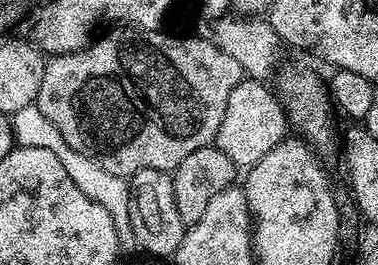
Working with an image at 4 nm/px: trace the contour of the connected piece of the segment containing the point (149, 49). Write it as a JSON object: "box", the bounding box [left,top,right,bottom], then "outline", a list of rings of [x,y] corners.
{"box":[35,27,245,179],"outline":[[[111,27],[108,29],[111,30],[104,37],[96,36],[85,48],[72,53],[56,53],[44,64],[41,91],[37,91],[35,106],[41,111],[41,115],[45,115],[45,119],[49,119],[49,123],[53,123],[53,127],[57,127],[57,131],[61,131],[61,139],[65,139],[65,143],[69,143],[73,151],[101,163],[101,167],[105,167],[105,171],[113,171],[113,175],[130,179],[143,169],[173,171],[181,163],[181,159],[193,155],[193,151],[214,142],[217,131],[221,127],[221,119],[225,115],[225,103],[229,103],[229,95],[233,92],[233,87],[237,87],[237,83],[244,80],[245,74],[241,63],[225,55],[225,51],[221,51],[213,42],[198,35],[170,37],[158,28]]]}

